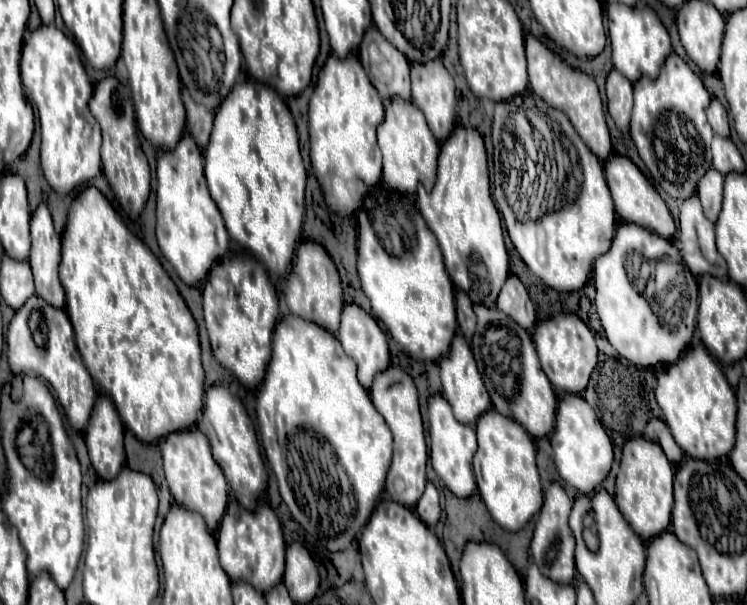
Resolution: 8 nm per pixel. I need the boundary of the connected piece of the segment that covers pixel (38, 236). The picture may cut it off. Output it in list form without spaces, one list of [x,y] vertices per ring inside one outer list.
[[[40,203],[38,209],[32,213],[30,233],[32,233],[32,251],[28,263],[34,273],[36,295],[54,307],[64,307],[66,293],[58,279],[60,237],[54,229],[46,203]]]

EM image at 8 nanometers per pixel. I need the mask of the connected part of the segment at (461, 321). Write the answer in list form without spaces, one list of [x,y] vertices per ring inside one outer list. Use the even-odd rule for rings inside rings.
[[[462,289],[456,291],[456,307],[458,307],[458,325],[462,335],[470,341],[476,329],[476,315],[472,311],[472,301],[470,297],[466,297],[466,293],[462,293]]]

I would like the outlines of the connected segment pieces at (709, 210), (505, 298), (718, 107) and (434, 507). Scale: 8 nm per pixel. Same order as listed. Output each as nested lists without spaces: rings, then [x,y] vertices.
[[[710,167],[704,173],[702,181],[698,183],[696,193],[698,193],[702,207],[704,207],[704,213],[710,221],[718,219],[718,213],[720,213],[720,207],[722,207],[722,185],[724,185],[724,177],[714,167]]]
[[[510,275],[500,289],[498,295],[498,309],[510,315],[518,325],[524,329],[532,329],[536,325],[536,309],[524,289],[522,281],[516,275]]]
[[[712,97],[712,103],[708,107],[708,121],[714,129],[714,133],[718,135],[728,135],[730,133],[730,125],[728,125],[728,111],[726,107],[720,103],[718,97]]]
[[[434,483],[426,485],[426,491],[416,505],[416,513],[420,515],[420,519],[428,527],[434,527],[438,523],[438,519],[440,519],[440,493],[434,487]]]

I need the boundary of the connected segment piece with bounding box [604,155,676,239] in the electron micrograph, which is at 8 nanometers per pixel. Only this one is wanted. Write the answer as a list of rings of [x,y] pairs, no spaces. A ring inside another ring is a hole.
[[[610,155],[604,161],[604,171],[606,171],[606,181],[608,181],[608,187],[610,187],[610,193],[614,199],[616,213],[618,213],[618,217],[622,217],[622,221],[642,225],[642,227],[646,227],[646,229],[650,229],[666,239],[674,237],[676,225],[674,225],[672,213],[668,211],[664,199],[658,195],[654,185],[644,177],[644,173],[628,157]]]

